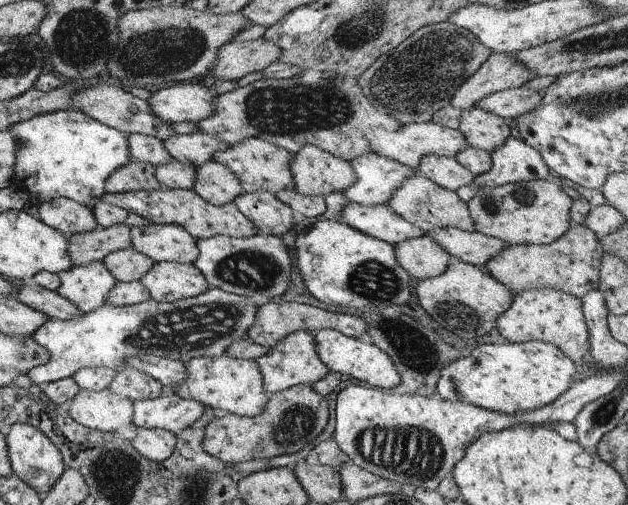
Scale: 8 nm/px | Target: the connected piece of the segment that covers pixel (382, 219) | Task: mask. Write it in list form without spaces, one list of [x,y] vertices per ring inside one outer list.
[[[351,202],[344,208],[341,221],[395,246],[426,235],[426,231],[403,219],[389,204],[364,206]]]

